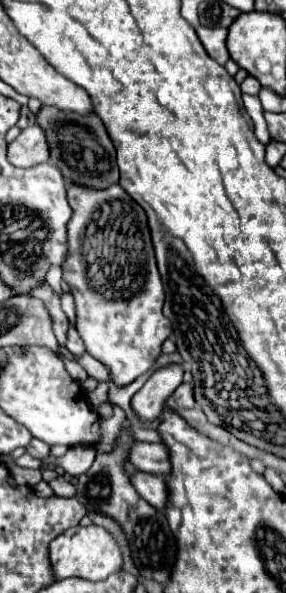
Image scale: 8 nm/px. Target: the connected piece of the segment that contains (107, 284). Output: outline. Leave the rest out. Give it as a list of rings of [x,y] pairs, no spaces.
[[[66,183],[72,219],[68,221],[68,253],[62,263],[62,279],[70,285],[76,301],[76,331],[80,333],[86,351],[104,363],[116,385],[128,385],[152,367],[160,355],[160,345],[172,333],[172,323],[162,315],[164,289],[156,267],[150,227],[144,209],[114,183],[106,189],[92,189]]]

